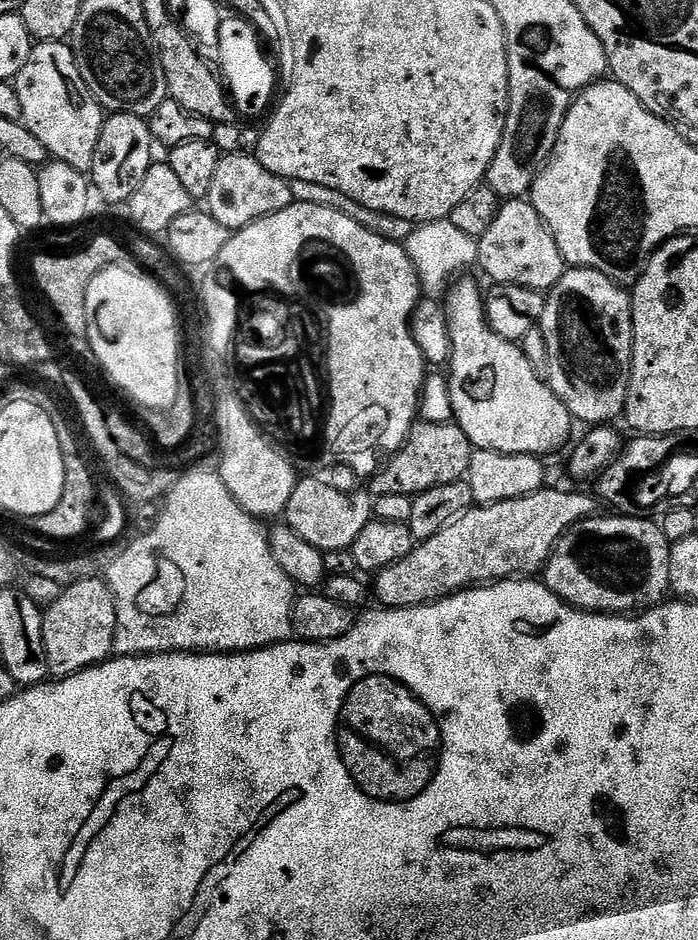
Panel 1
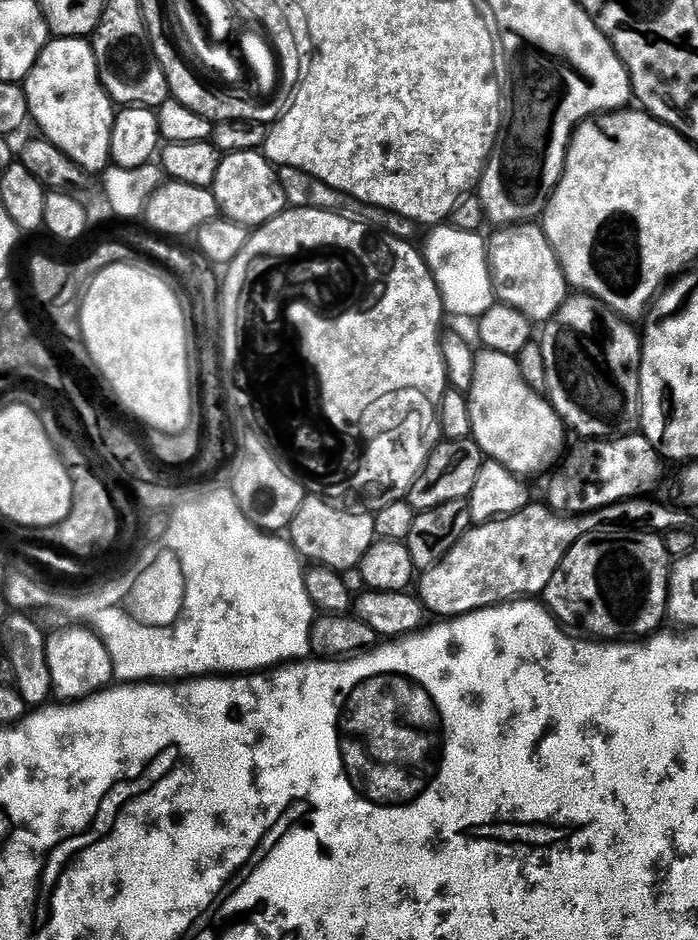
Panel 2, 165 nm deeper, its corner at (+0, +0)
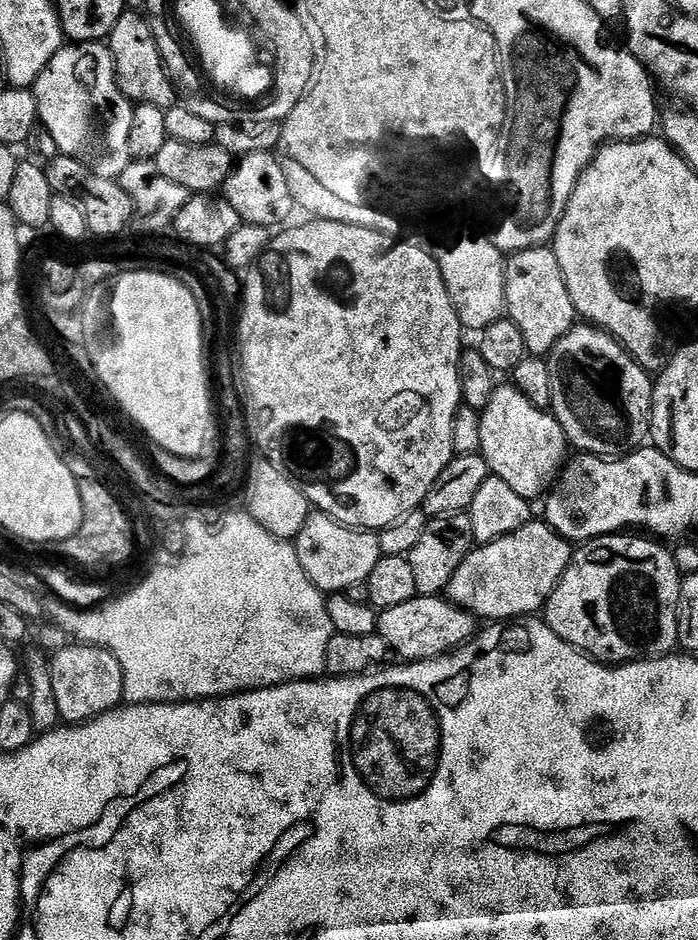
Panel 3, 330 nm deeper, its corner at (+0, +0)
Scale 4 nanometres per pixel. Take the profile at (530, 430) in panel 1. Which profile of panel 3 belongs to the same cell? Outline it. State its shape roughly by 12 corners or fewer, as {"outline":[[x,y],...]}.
{"outline":[[500,386],[480,412],[479,455],[539,501],[570,456],[551,411]]}

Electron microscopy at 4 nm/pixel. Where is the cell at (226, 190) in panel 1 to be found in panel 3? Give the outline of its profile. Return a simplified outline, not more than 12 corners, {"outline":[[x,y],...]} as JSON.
{"outline":[[239,157],[222,195],[243,223],[287,225],[298,208],[281,157]]}

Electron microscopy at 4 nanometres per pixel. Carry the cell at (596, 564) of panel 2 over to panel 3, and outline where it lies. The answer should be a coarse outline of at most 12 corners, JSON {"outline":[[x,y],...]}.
{"outline":[[644,534],[583,541],[542,609],[609,666],[673,655],[682,573]]}

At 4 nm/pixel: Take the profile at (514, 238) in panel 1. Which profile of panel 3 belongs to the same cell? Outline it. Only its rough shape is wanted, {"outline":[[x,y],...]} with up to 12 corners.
{"outline":[[555,251],[511,253],[507,319],[533,357],[578,324]]}

